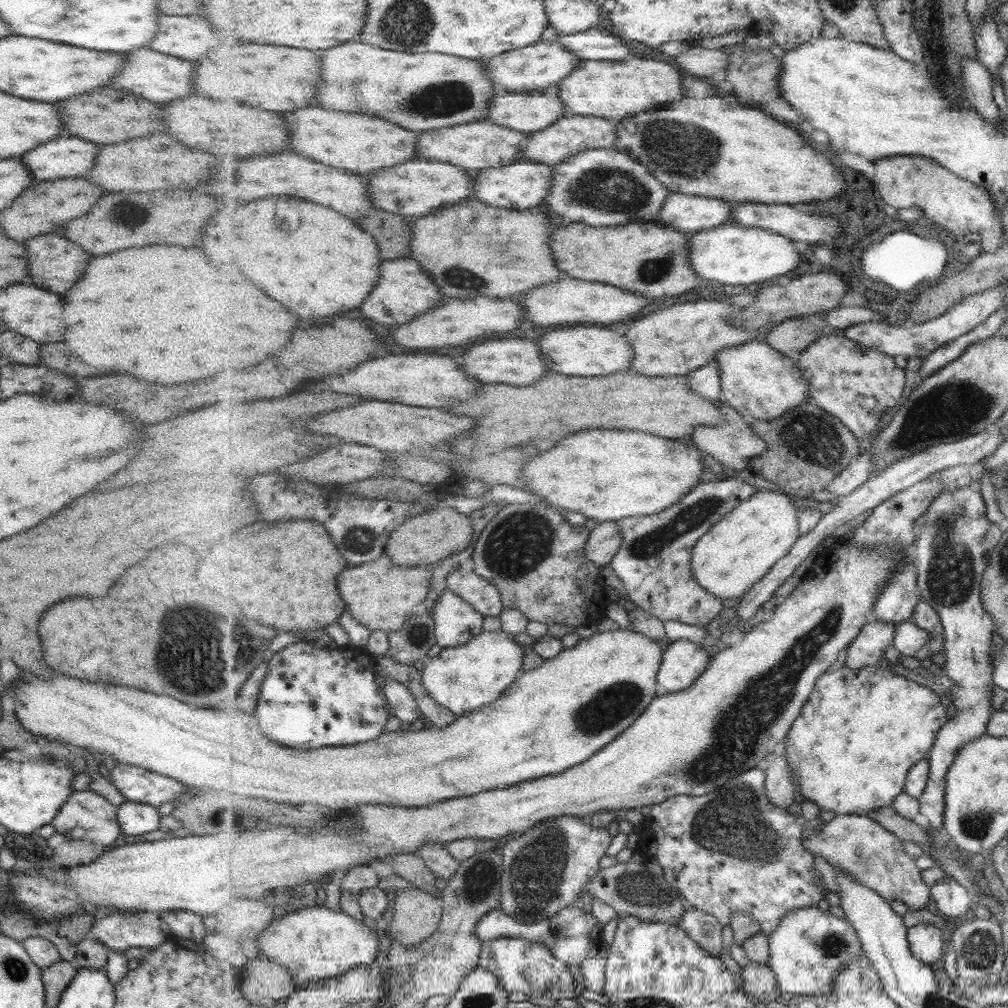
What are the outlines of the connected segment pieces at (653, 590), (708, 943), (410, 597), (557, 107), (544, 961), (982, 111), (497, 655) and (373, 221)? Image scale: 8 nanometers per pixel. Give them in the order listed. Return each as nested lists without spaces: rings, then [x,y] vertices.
[[[739,477],[699,482],[685,499],[663,512],[617,522],[623,544],[610,566],[623,582],[625,592],[636,608],[650,612],[661,620],[702,627],[725,609],[723,599],[709,593],[698,583],[692,568],[694,548],[715,524],[754,496],[757,490]]]
[[[689,907],[682,916],[680,927],[704,950],[720,957],[725,945],[722,940],[724,926],[719,919],[704,910]]]
[[[383,554],[363,566],[345,570],[343,576],[339,576],[339,590],[346,601],[347,611],[355,620],[372,631],[397,632],[410,616],[416,614],[415,608],[427,599],[432,585],[431,572],[429,567],[397,564],[389,555]]]
[[[554,89],[546,92],[511,93],[494,96],[487,122],[519,132],[545,130],[567,115],[566,104]]]
[[[517,937],[483,941],[479,967],[499,977],[502,987],[508,992],[531,994],[535,998],[575,999],[575,978],[571,970],[565,962],[555,958],[550,948],[545,948],[541,942]]]
[[[963,59],[963,84],[967,100],[975,112],[983,116],[993,127],[1004,131],[1003,116],[993,100],[993,81],[990,70],[977,59]]]
[[[483,630],[463,646],[444,647],[436,657],[427,657],[421,670],[422,683],[439,704],[462,717],[501,699],[507,687],[523,673],[523,661],[529,650],[515,642],[509,632]]]
[[[376,208],[375,212],[355,222],[375,237],[380,246],[379,256],[383,260],[411,257],[413,218]]]

